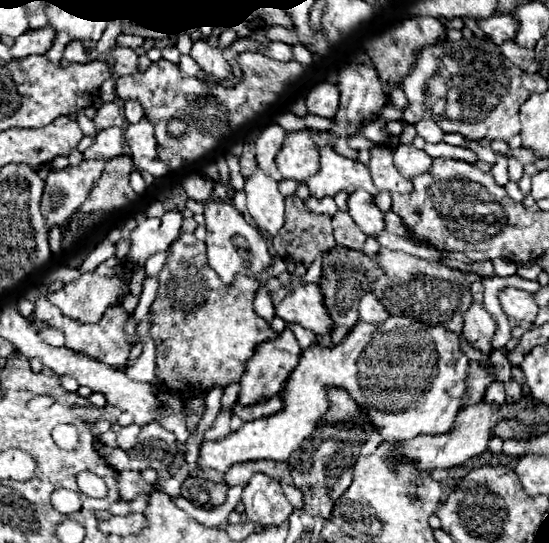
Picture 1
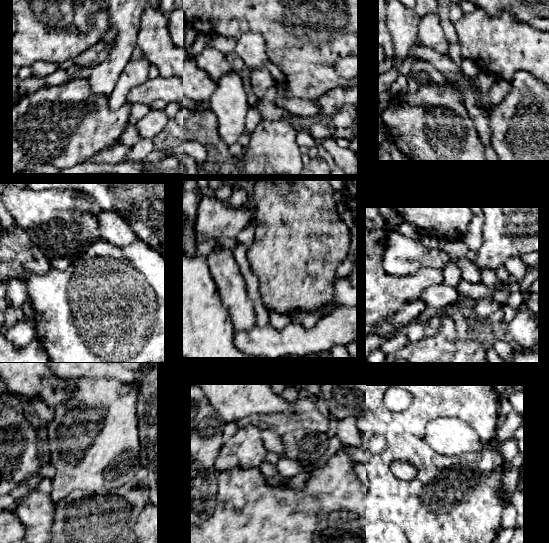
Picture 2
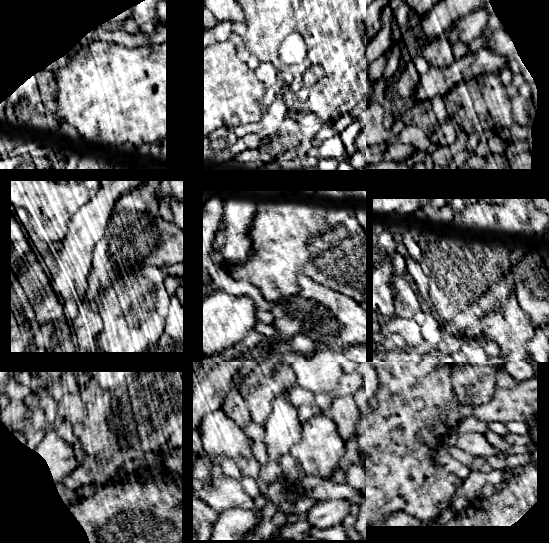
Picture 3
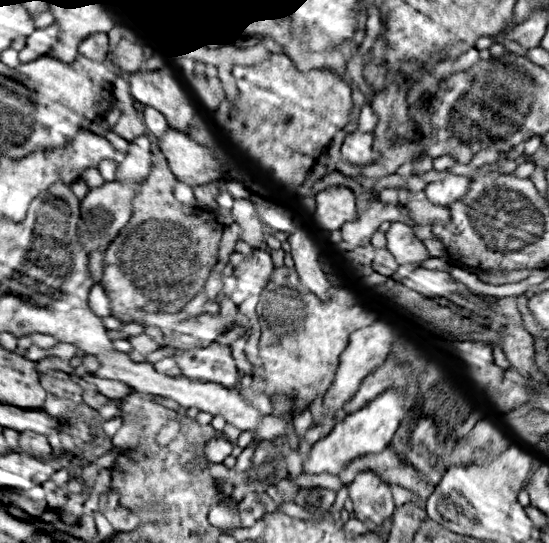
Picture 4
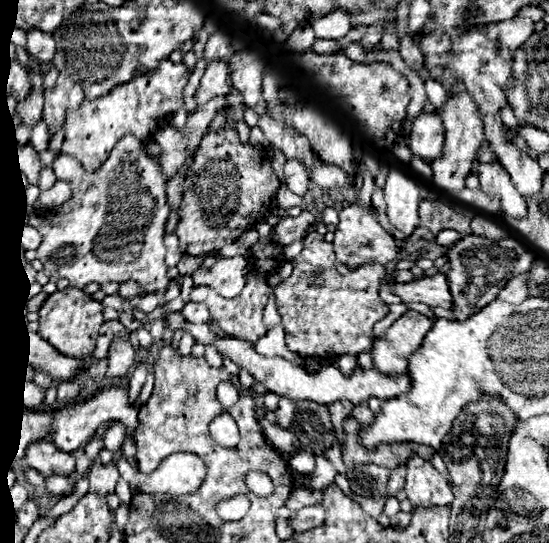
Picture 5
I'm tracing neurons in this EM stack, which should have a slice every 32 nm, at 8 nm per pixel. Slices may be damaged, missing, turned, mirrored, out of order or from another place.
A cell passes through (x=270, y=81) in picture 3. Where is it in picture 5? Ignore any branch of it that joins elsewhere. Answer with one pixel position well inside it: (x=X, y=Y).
(x=309, y=517)

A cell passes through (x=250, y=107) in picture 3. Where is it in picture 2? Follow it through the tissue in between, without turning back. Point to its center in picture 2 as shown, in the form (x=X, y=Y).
(x=264, y=526)

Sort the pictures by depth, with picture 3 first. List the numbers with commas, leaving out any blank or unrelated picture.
3, 4, 1, 5, 2

